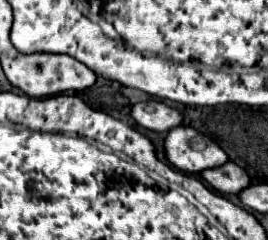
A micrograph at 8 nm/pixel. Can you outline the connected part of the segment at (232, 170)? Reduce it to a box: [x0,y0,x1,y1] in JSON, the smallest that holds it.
[202,162,250,194]

